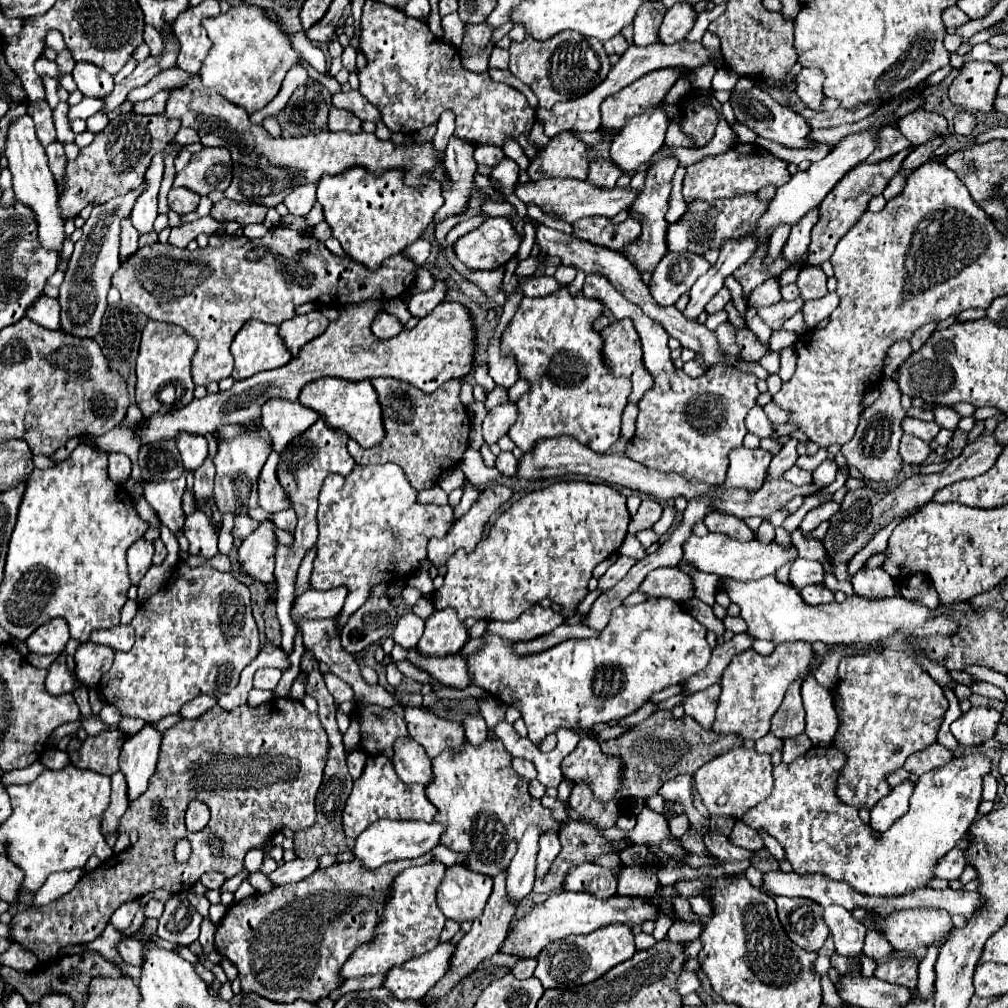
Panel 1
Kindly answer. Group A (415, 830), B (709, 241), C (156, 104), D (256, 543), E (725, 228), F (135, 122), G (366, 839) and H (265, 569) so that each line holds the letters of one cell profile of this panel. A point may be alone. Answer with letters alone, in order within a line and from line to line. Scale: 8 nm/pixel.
A G
B E
C
D H
F

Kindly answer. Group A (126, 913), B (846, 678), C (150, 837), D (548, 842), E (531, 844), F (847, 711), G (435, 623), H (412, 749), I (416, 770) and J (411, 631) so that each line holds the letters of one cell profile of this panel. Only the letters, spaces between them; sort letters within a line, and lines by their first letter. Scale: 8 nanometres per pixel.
A
B F
C
D
E
G
H I
J

